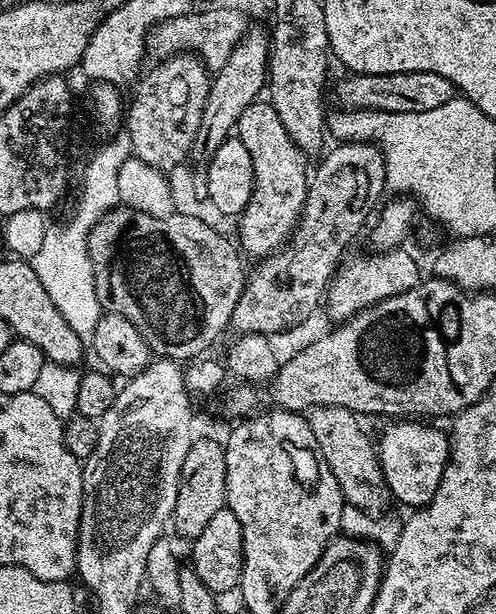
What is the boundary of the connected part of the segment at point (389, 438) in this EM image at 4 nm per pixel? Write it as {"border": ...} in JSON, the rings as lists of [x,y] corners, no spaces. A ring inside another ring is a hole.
{"border":[[[393,426],[389,434],[382,436],[381,442],[379,438],[379,457],[390,495],[408,508],[425,506],[429,498],[435,496],[437,481],[445,471],[447,438],[437,434],[433,426]]]}

